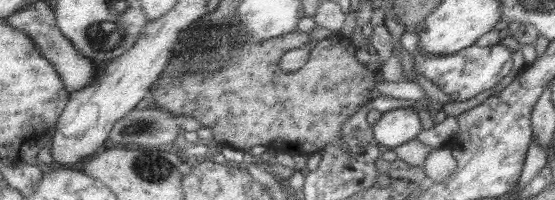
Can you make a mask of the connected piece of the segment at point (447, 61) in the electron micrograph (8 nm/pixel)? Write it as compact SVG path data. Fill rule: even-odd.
M403 32L399 42L402 49L413 58L413 69L416 74L423 75L428 81L439 87L442 93L451 98L451 101L466 101L483 91L493 89L500 79L510 73L513 63L512 52L500 44L485 47L473 44L460 49L457 53L431 55L431 53L419 53L417 51L417 35L414 32Z

